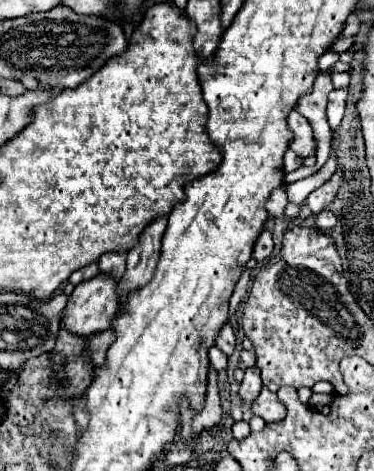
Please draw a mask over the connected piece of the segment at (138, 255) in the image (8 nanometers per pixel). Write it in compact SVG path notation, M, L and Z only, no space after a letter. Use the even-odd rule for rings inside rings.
M166 215L156 217L142 231L138 245L128 251L126 273L120 279L120 283L124 283L124 291L120 291L120 303L124 303L124 295L128 295L132 287L140 287L140 283L148 283L148 279L152 279L152 271L156 267L156 255L160 253L160 239L166 231L166 223L168 223Z

